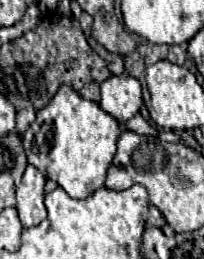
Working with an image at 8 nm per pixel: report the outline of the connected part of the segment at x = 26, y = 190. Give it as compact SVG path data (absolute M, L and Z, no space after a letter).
M28 166L20 186L16 188L16 200L18 200L16 210L24 228L38 226L46 218L44 184L46 184L46 176L38 168Z

